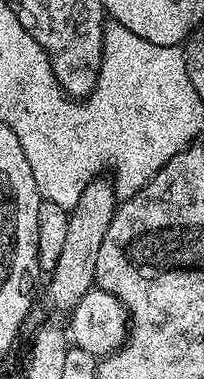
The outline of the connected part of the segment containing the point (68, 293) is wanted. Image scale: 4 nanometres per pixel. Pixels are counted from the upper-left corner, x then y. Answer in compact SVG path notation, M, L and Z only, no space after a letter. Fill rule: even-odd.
M96 178L87 185L75 208L69 212L69 230L61 250L61 258L57 258L57 266L49 273L51 280L47 284L47 300L55 308L70 310L75 303L91 291L95 284L95 263L97 250L101 246L101 238L105 238L105 230L109 230L109 222L117 207L117 196L112 185Z

